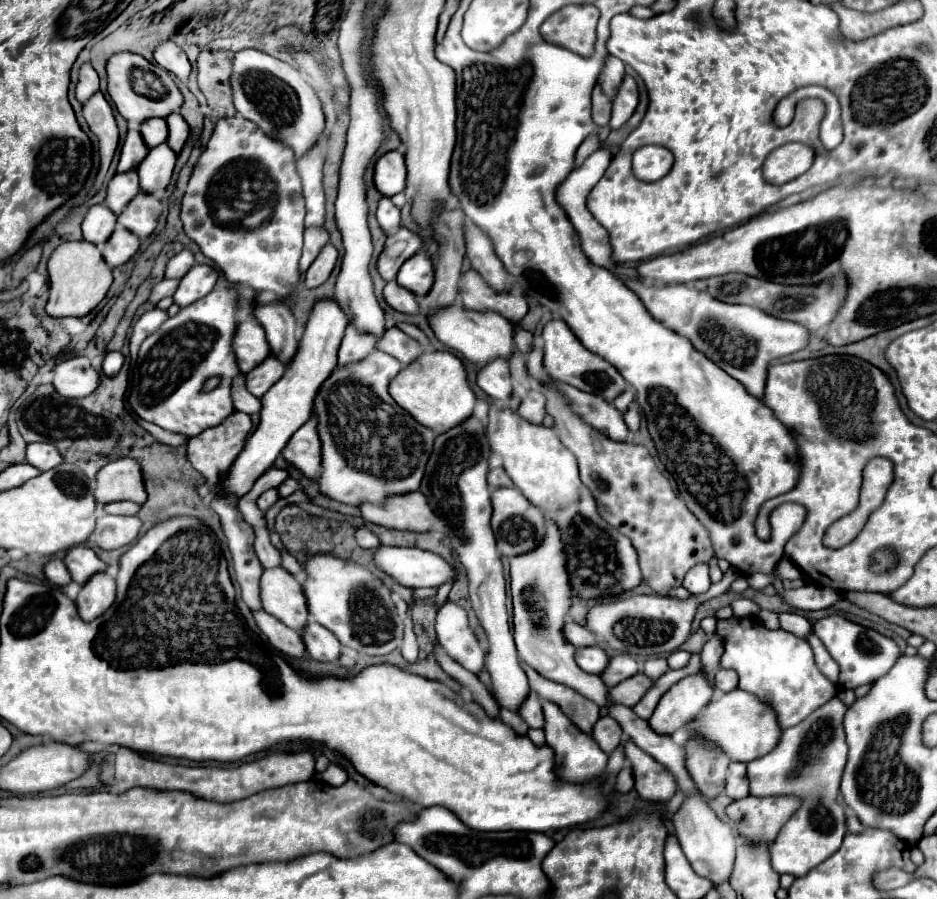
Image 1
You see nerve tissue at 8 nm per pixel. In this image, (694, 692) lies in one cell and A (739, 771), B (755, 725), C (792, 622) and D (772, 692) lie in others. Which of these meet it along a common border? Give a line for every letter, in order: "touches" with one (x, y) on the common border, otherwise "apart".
A: apart
B: touches (699, 713)
C: apart
D: apart

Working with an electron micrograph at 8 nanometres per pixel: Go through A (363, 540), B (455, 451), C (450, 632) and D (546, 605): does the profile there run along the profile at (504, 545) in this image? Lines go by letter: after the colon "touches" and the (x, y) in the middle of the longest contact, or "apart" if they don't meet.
A: apart
B: touches (493, 533)
C: apart
D: touches (536, 548)

